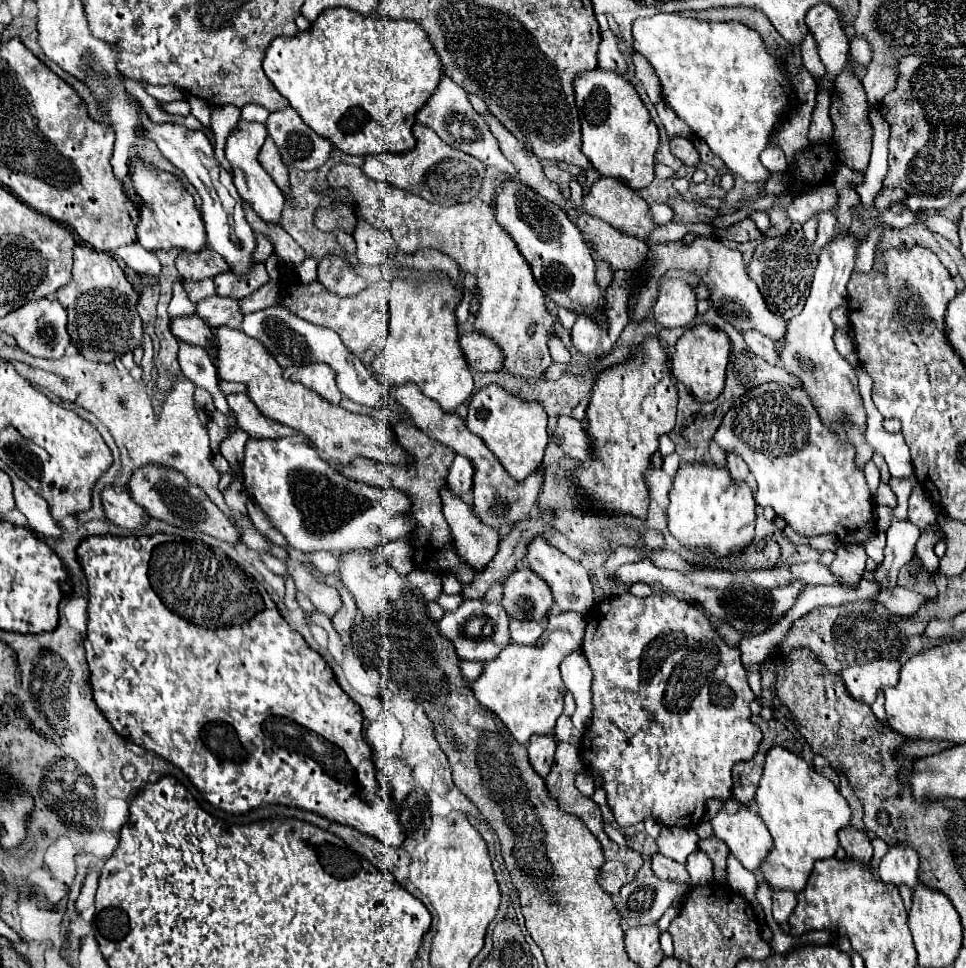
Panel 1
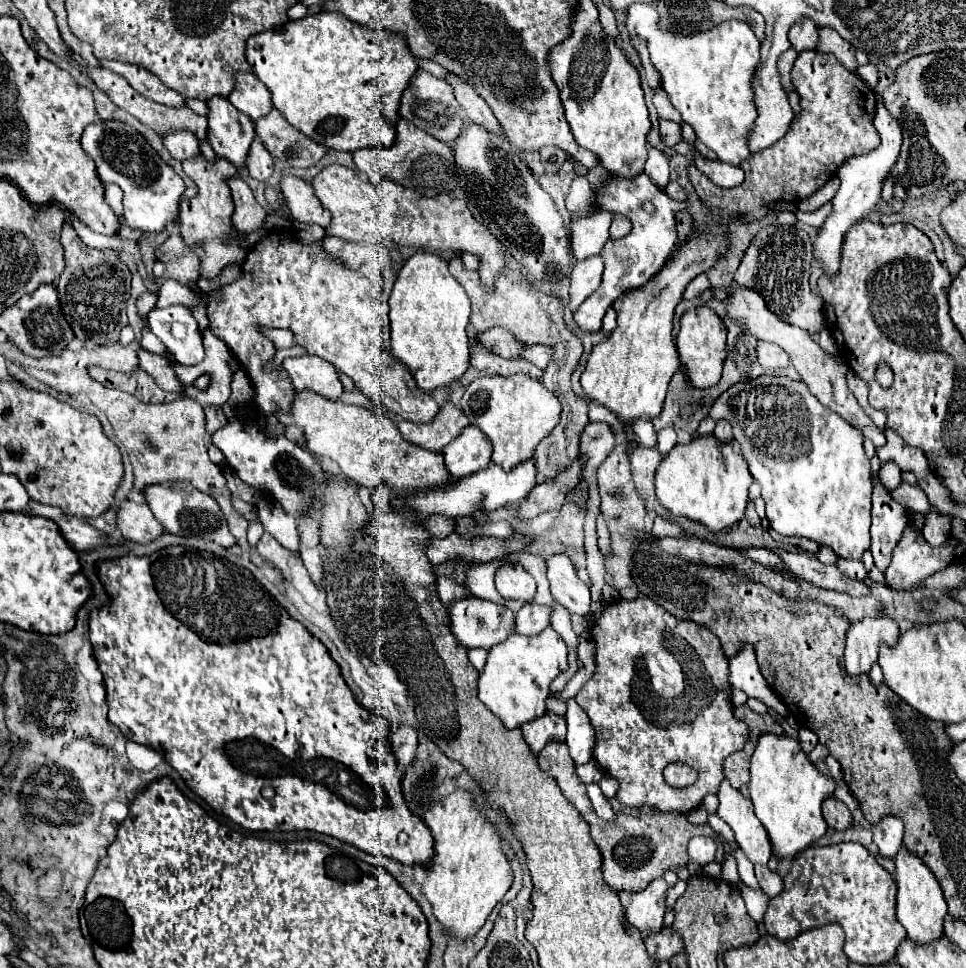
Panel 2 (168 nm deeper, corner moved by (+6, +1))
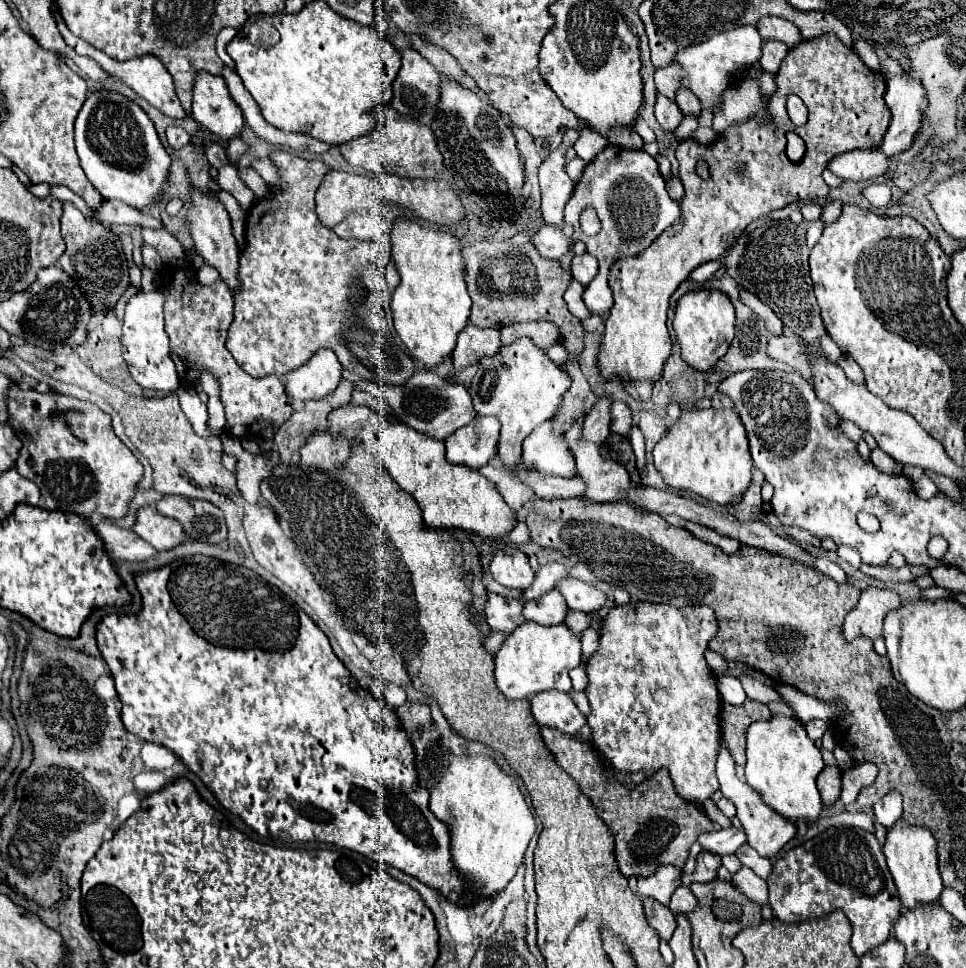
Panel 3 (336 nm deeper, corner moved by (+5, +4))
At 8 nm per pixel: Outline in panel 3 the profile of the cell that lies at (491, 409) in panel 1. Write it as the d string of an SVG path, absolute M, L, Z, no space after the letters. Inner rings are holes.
M518 339L516 343L502 345L498 355L480 359L478 373L472 379L470 395L478 415L494 415L502 423L502 435L498 443L498 457L502 465L512 471L524 471L522 465L522 441L534 427L550 419L562 403L564 393L570 389L570 377L558 363L554 363L544 349L536 347L532 339Z

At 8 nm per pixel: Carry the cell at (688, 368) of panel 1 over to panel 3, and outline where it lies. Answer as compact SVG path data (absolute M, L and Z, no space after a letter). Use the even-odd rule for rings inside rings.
M692 289L678 299L674 311L674 331L682 351L682 359L698 371L706 371L726 355L734 339L734 305L724 291L718 289Z

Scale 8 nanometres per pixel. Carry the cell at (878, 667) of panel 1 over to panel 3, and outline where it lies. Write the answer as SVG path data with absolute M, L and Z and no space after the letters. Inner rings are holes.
M868 587L860 593L858 605L846 615L844 635L848 641L856 637L876 639L882 635L882 623L888 611L900 607L900 597L894 591Z

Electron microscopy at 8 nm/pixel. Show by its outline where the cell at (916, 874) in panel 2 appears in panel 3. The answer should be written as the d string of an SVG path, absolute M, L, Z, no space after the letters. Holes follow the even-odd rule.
M904 819L886 831L886 843L882 847L886 855L888 869L894 877L894 883L900 893L900 901L906 909L912 909L916 903L934 903L942 893L942 879L938 873L938 851L936 839L926 827L910 825Z

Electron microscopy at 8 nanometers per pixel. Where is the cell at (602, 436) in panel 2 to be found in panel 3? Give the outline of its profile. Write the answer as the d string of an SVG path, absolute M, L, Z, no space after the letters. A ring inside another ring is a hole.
M614 401L610 431L627 437L630 429L632 429L632 411L630 411L630 407L622 401Z

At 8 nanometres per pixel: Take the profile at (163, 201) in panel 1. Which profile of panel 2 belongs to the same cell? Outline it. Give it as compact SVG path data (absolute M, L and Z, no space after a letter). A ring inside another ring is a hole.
M95 122L85 128L81 144L95 160L101 182L115 182L123 190L125 224L129 228L143 234L161 234L171 222L177 222L179 200L185 192L185 184L135 128L121 122Z

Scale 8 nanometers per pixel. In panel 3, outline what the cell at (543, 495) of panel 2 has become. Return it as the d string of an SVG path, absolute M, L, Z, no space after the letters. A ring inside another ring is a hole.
M600 397L584 421L584 439L600 445L610 435L610 407L608 397Z

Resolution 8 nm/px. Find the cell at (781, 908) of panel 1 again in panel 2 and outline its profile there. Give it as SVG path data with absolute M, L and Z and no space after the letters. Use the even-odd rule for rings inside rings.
M757 864L755 866L755 876L761 884L761 890L765 892L767 898L777 898L777 894L781 894L783 890L783 878L777 872L771 872L767 866Z

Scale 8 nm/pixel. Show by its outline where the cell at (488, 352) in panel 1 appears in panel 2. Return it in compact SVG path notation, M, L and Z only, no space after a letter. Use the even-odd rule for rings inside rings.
M491 328L479 336L475 336L475 342L481 342L481 346L485 346L487 350L493 350L493 354L501 356L501 358L519 358L523 344L509 334L509 330L505 328Z

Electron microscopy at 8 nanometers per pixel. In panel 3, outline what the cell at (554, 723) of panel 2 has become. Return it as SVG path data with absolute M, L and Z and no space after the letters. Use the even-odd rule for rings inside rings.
M542 691L530 699L530 705L538 725L560 729L566 735L576 735L588 723L564 691Z

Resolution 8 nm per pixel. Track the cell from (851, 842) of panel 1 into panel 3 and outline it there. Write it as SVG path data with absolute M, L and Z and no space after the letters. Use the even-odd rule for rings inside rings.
M826 765L822 769L822 775L818 775L816 779L816 785L818 785L818 791L820 791L820 797L826 805L832 805L838 797L840 797L840 769L836 765Z

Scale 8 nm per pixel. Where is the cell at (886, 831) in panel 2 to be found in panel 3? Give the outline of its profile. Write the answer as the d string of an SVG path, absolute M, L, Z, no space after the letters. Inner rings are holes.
M898 791L886 793L878 803L874 803L874 815L886 829L892 827L902 817L902 795L898 795Z

